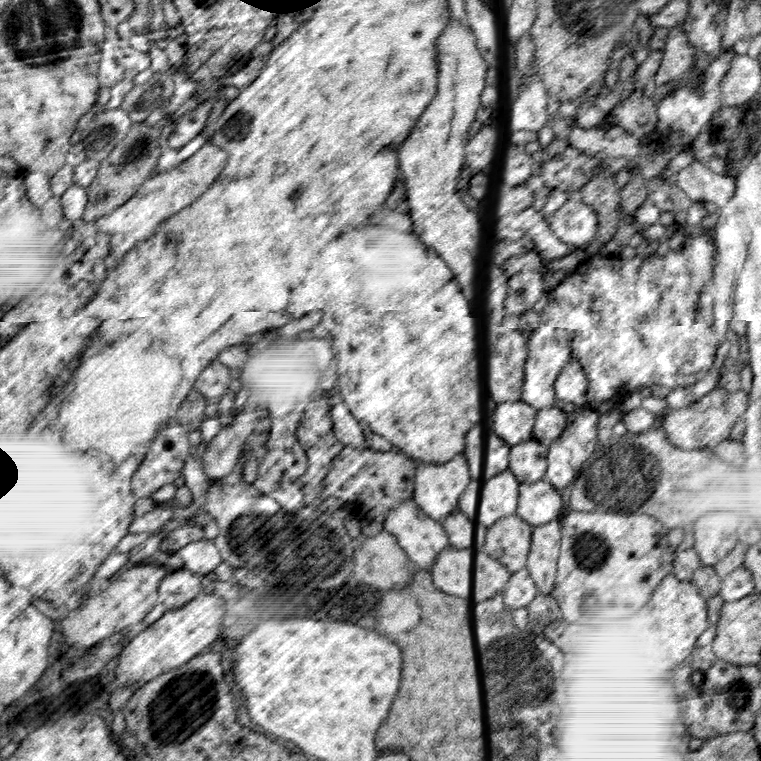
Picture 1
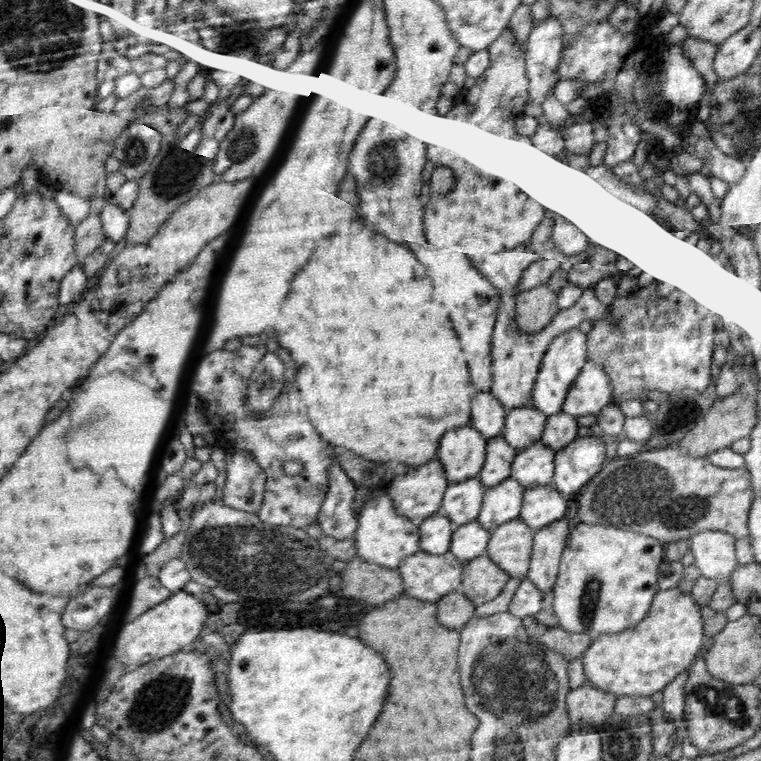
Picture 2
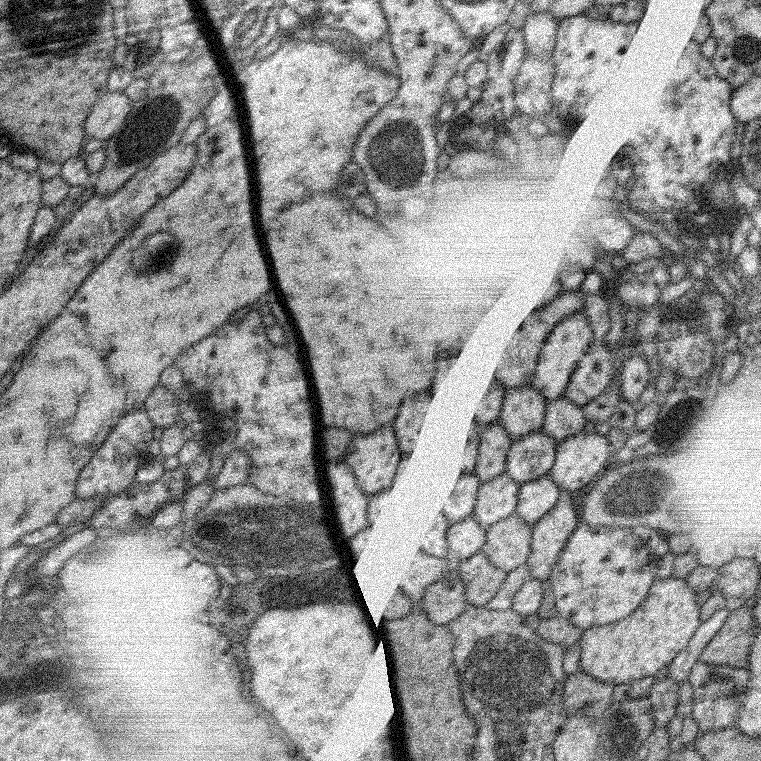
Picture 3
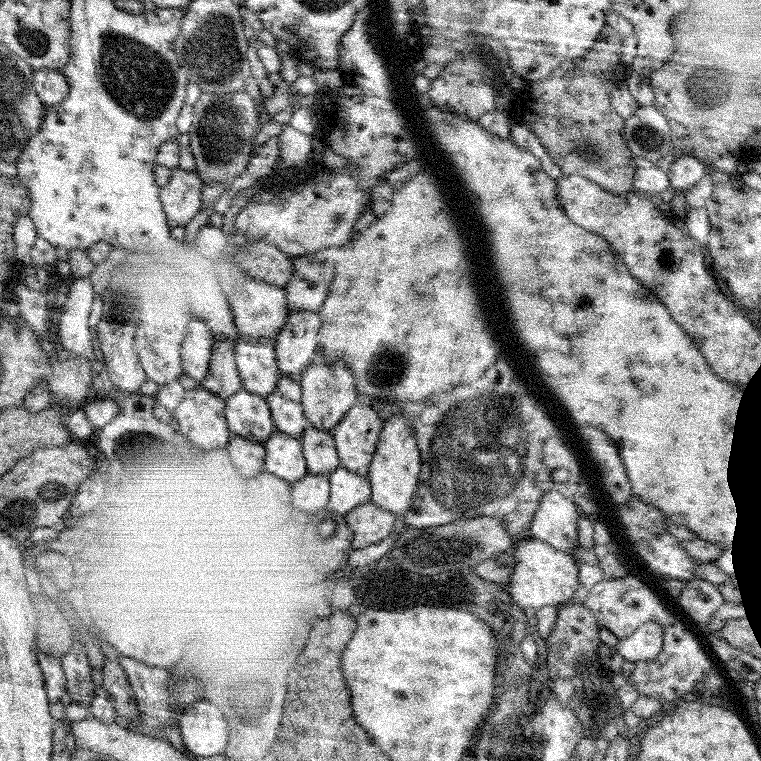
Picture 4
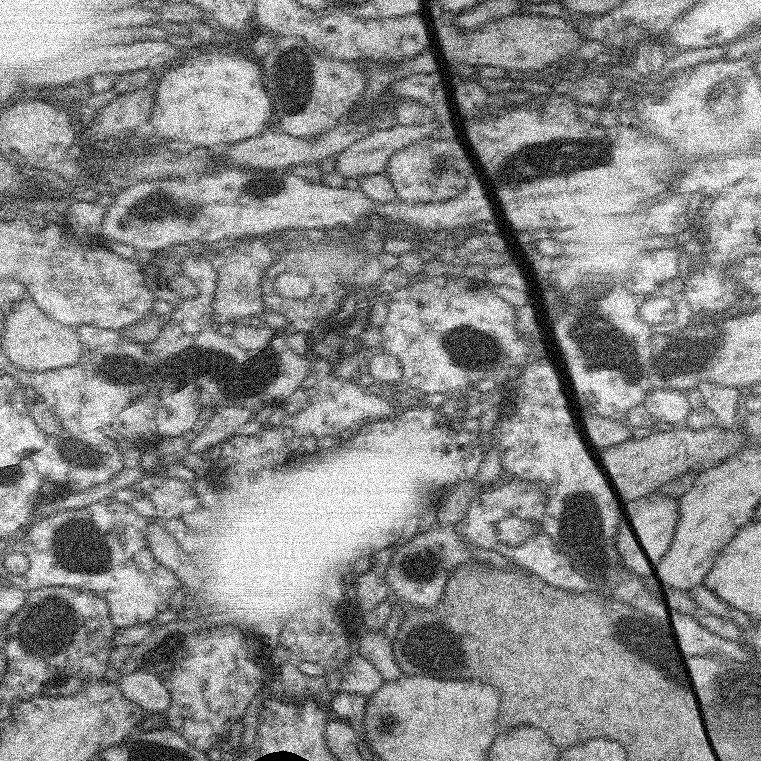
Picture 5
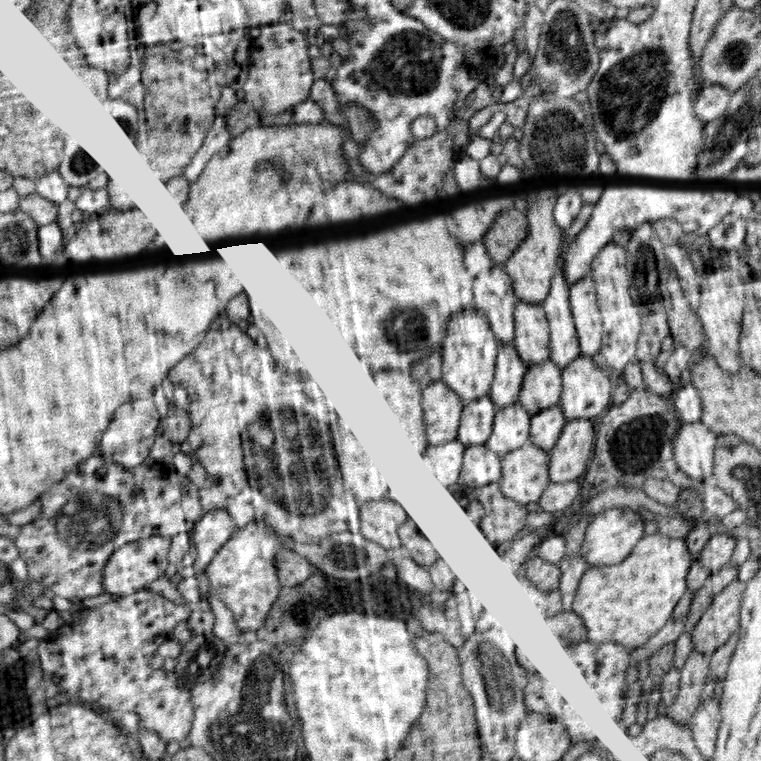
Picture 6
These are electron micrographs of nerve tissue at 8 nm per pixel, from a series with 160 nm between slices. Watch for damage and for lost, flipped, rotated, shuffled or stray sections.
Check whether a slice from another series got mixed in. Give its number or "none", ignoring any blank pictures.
5

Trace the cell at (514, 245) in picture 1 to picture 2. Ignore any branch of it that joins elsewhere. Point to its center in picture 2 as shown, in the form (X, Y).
(588, 270)

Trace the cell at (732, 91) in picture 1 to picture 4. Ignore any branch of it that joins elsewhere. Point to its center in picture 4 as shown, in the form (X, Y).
(49, 85)

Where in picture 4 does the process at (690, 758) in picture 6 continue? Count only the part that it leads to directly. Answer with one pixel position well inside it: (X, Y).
(132, 752)

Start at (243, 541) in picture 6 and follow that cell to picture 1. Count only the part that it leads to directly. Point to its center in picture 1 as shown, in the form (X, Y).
(175, 639)

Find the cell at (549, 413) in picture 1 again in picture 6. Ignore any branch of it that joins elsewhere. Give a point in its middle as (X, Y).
(563, 331)

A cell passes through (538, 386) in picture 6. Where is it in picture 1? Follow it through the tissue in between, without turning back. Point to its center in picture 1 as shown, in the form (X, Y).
(528, 464)

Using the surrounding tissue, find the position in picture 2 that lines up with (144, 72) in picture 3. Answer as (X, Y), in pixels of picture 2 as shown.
(129, 89)

